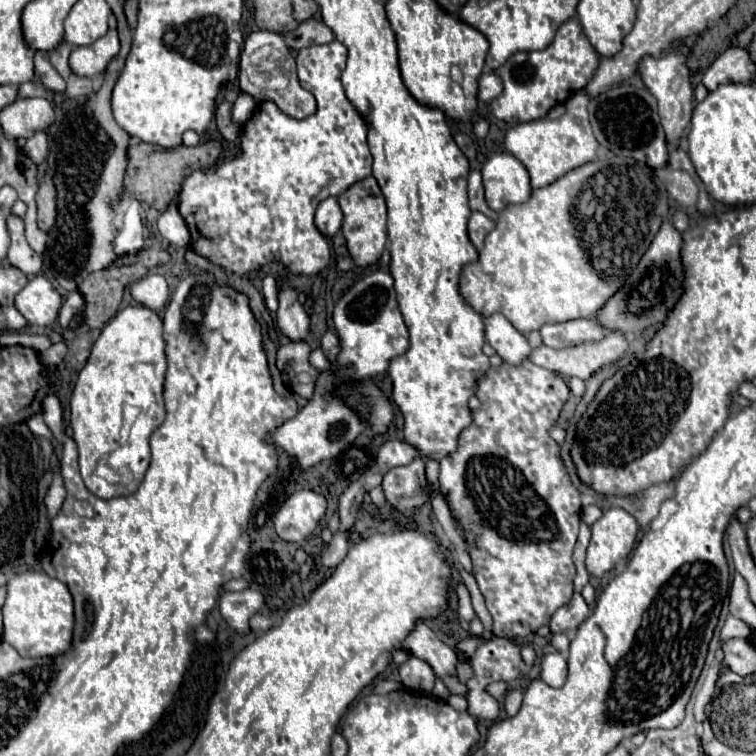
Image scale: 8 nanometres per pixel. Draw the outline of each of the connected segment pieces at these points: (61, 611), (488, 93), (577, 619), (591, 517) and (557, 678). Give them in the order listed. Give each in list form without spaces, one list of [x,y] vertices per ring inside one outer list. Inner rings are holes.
[[[27,571],[7,581],[7,599],[3,603],[3,641],[23,657],[57,657],[73,641],[73,597],[63,581],[43,571]]]
[[[485,73],[485,75],[481,75],[481,79],[479,79],[479,93],[477,93],[479,101],[489,103],[489,101],[495,99],[499,93],[501,93],[501,81],[499,81],[499,77],[497,77],[495,73]]]
[[[575,593],[573,599],[567,605],[563,605],[561,609],[557,609],[557,613],[553,615],[553,619],[549,623],[551,633],[577,629],[581,625],[581,621],[585,621],[585,617],[589,617],[589,607],[587,607],[583,595]]]
[[[587,505],[587,507],[583,507],[581,519],[583,519],[587,525],[593,525],[601,515],[603,515],[603,513],[601,513],[601,509],[599,509],[597,505]]]
[[[551,653],[543,657],[541,679],[551,687],[561,687],[567,677],[567,661],[561,653]]]

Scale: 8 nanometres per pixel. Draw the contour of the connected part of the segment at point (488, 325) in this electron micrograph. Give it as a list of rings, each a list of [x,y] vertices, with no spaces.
[[[503,313],[485,317],[485,339],[497,351],[497,355],[511,365],[519,365],[531,353],[527,339],[511,325]]]

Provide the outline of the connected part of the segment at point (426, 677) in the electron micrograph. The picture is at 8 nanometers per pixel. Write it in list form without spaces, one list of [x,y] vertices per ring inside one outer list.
[[[409,657],[405,663],[401,663],[399,675],[403,679],[403,685],[415,693],[431,693],[437,679],[433,667],[419,657]]]

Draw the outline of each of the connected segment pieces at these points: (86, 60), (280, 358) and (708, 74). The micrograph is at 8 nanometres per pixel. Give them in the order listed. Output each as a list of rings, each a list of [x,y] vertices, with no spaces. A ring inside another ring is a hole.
[[[109,29],[105,37],[97,39],[93,45],[75,47],[71,53],[71,69],[81,77],[93,77],[105,71],[107,63],[119,53],[119,39],[117,31]]]
[[[305,341],[287,343],[277,351],[277,363],[283,363],[281,377],[285,387],[305,399],[313,399],[317,377],[321,373],[309,363],[309,355],[311,347]]]
[[[727,49],[721,53],[705,71],[703,71],[703,85],[707,91],[717,89],[721,83],[751,83],[755,79],[755,65],[749,59],[747,49]]]

